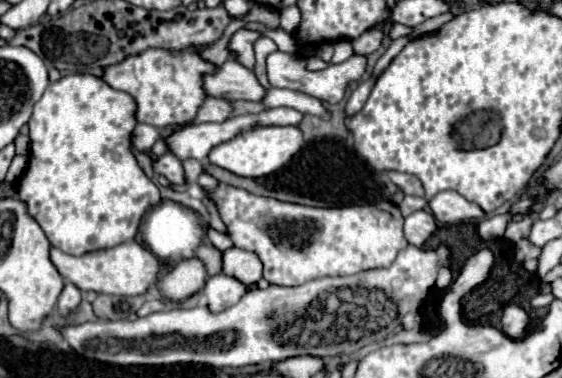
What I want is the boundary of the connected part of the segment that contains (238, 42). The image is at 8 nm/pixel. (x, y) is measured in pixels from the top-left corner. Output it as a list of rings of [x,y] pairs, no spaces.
[[[241,28],[233,34],[229,42],[229,50],[237,52],[237,62],[241,62],[247,68],[253,68],[253,42],[261,38],[261,32]]]

